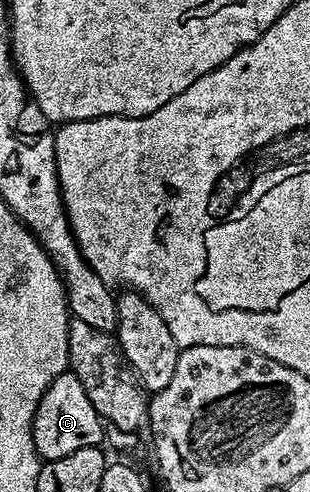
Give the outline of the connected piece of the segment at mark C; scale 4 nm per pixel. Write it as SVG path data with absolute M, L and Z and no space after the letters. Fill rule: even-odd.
M71 372L60 374L43 392L33 417L33 439L37 454L45 462L54 462L63 456L71 456L71 452L79 452L79 448L101 446L106 427L97 415L95 404L87 400L87 392L83 392L83 384Z

